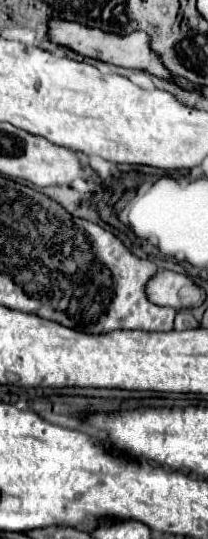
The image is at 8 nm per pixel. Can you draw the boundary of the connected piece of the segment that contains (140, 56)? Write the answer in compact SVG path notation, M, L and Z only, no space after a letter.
M50 19L48 21L48 39L52 43L68 47L68 49L76 51L78 55L84 55L84 57L90 57L90 59L98 59L98 61L112 63L112 65L118 65L118 67L128 67L128 69L142 69L142 71L148 71L148 73L152 73L154 77L160 77L160 79L174 79L170 75L170 71L164 67L160 55L150 47L150 37L144 31L134 31L130 35L114 35L114 33L106 33L102 29L86 27L86 25L76 23L76 21Z

